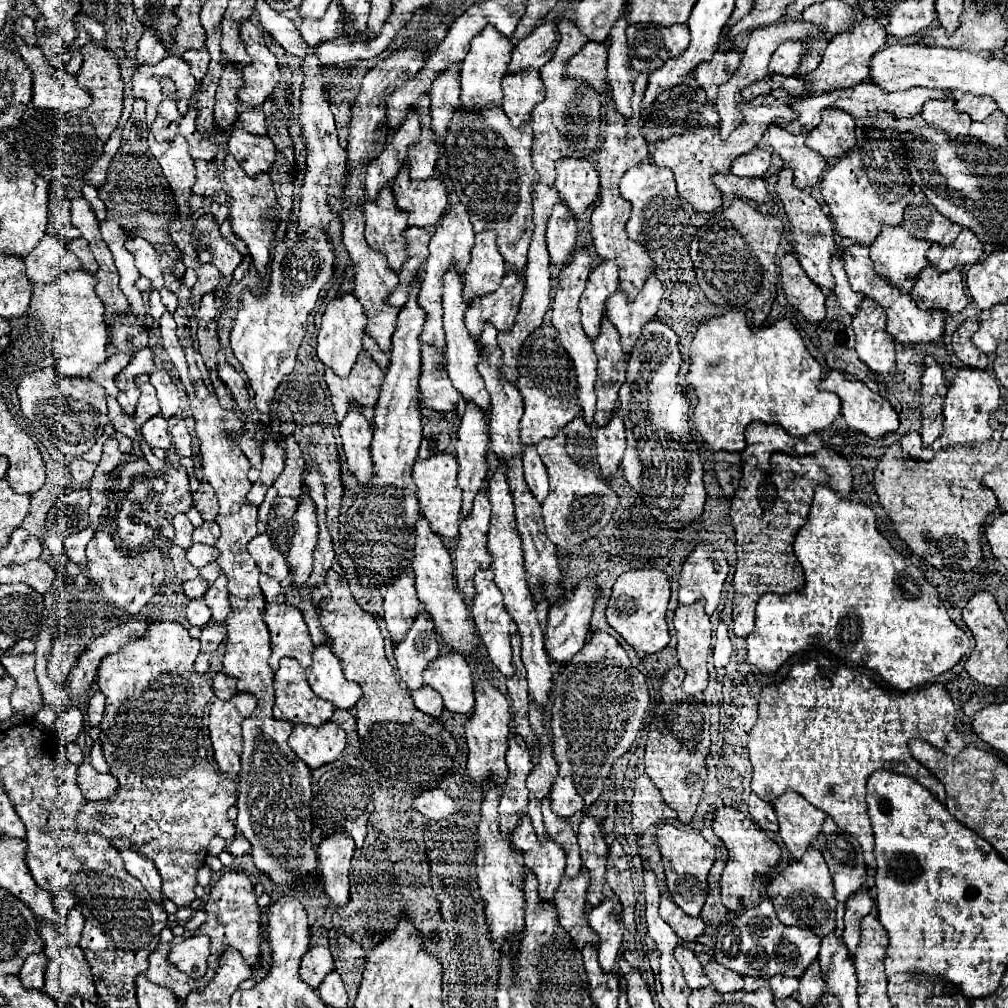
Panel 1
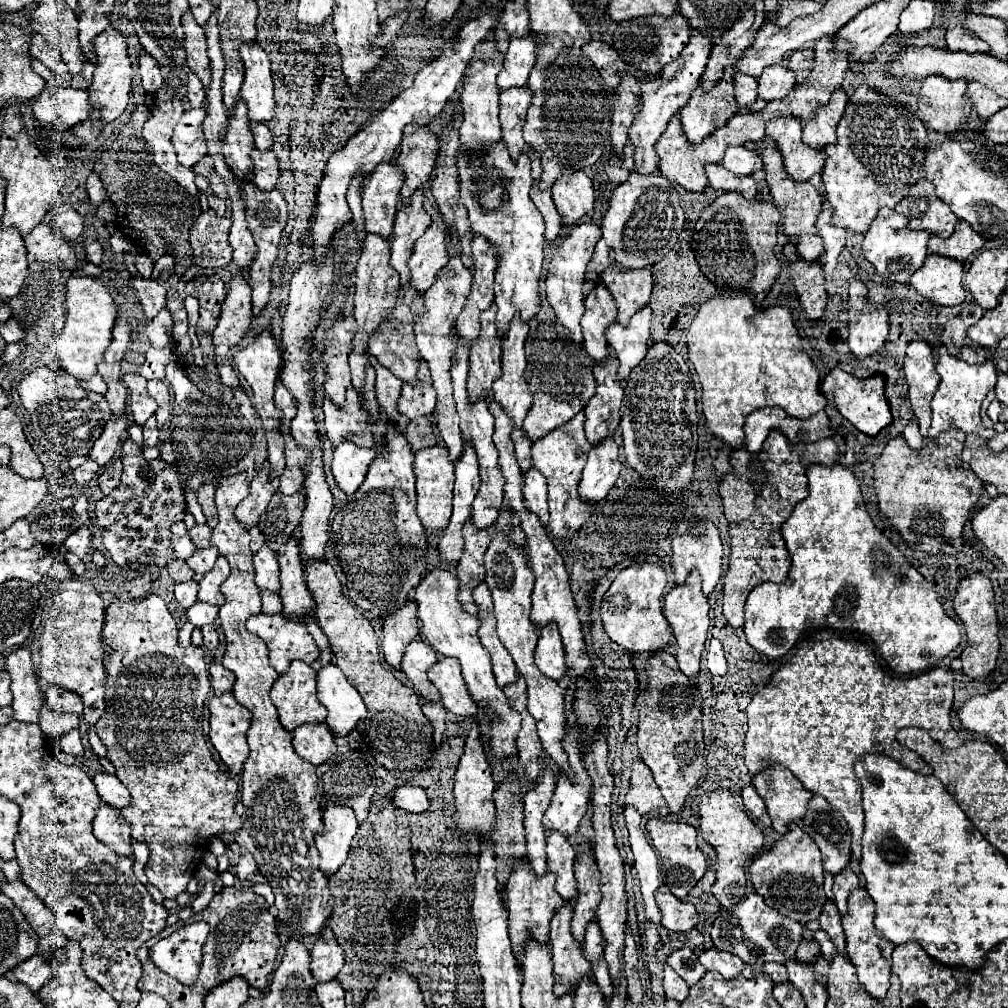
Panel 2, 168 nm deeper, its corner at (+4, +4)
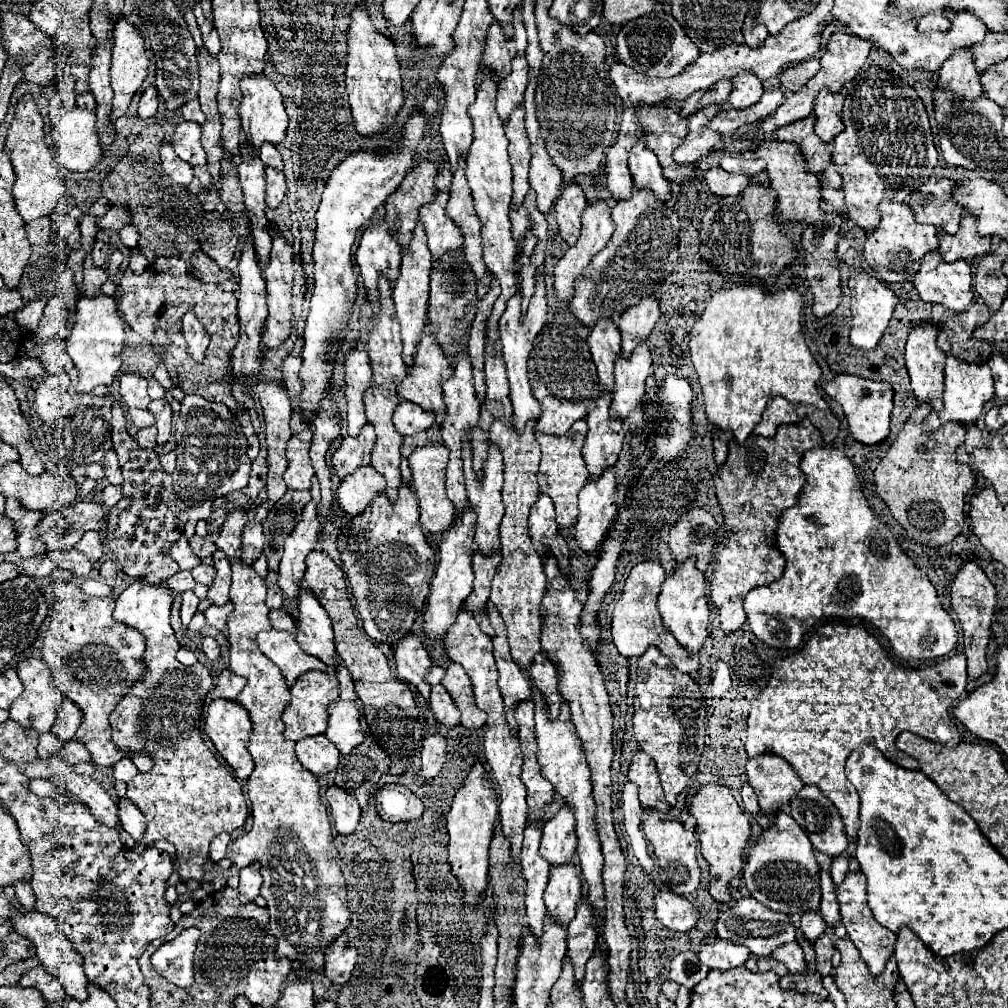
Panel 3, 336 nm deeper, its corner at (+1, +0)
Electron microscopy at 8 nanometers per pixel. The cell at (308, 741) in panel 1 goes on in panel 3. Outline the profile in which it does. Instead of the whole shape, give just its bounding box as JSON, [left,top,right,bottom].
[296,736,338,776]

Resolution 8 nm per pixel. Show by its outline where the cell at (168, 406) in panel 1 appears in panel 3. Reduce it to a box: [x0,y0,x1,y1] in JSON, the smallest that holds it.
[150,400,172,446]

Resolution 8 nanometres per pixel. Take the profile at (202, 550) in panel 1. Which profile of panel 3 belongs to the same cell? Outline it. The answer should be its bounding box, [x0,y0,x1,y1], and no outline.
[192,564,216,586]

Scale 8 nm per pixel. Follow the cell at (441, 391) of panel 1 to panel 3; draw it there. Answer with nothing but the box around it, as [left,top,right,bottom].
[394,400,434,436]

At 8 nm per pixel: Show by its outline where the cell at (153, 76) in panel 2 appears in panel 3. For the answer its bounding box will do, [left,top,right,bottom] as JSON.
[138,86,158,120]

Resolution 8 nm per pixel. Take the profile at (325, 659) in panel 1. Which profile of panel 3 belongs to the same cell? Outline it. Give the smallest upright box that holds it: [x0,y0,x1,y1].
[324,700,364,754]

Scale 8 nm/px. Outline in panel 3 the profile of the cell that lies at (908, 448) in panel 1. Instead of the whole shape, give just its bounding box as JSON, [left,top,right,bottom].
[936,356,994,426]

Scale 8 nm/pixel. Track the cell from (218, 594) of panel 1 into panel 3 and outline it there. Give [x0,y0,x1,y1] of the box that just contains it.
[208,558,230,606]

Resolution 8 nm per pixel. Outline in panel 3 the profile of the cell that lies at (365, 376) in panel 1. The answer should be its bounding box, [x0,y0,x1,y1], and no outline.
[332,426,376,480]

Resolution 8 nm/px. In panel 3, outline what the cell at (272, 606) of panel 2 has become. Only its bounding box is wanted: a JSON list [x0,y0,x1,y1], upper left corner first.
[270,608,296,634]

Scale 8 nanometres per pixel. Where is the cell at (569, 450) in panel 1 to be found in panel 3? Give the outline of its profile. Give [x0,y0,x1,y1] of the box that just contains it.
[536,420,588,526]

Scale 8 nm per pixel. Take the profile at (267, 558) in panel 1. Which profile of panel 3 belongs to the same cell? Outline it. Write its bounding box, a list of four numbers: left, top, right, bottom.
[266,572,284,608]

